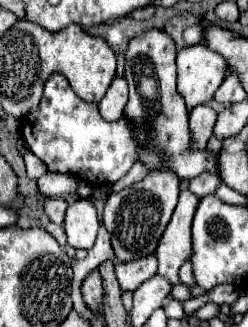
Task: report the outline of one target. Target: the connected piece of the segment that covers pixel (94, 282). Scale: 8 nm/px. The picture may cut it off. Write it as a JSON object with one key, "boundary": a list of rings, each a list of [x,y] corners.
{"boundary":[[[92,270],[84,284],[82,284],[82,296],[84,296],[84,302],[88,304],[88,308],[96,310],[100,304],[102,304],[102,278],[96,270]]]}

